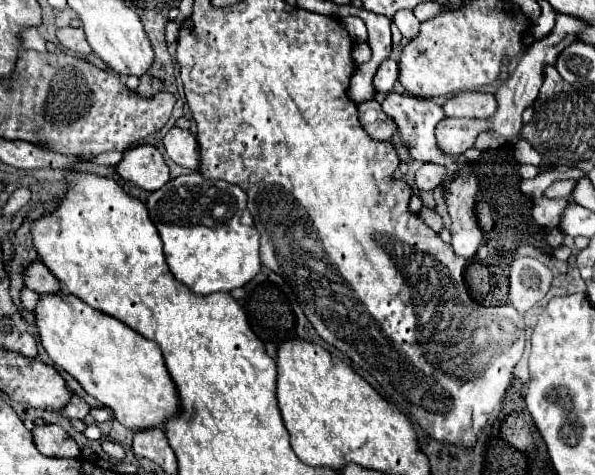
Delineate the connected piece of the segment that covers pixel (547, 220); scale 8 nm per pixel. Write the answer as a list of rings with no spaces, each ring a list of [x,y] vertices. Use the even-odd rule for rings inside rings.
[[[571,195],[569,197],[563,197],[563,199],[549,199],[549,197],[539,197],[533,205],[533,219],[539,227],[545,227],[545,229],[553,229],[559,225],[559,215],[563,211],[563,207],[567,205],[567,201],[571,201]]]

